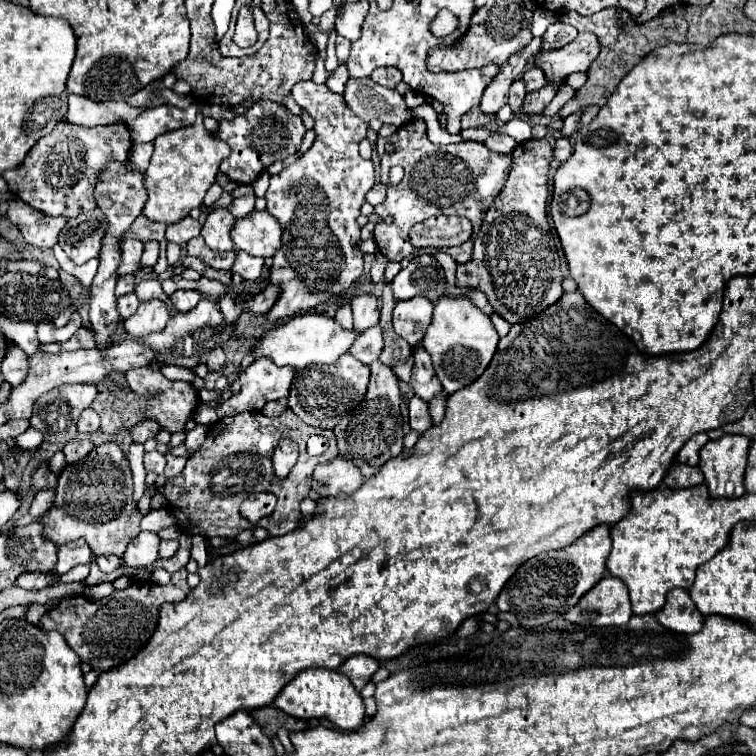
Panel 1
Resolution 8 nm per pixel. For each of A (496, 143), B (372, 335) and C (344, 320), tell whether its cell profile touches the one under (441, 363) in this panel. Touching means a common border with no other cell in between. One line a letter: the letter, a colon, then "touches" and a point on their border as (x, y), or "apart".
A: apart
B: apart
C: apart

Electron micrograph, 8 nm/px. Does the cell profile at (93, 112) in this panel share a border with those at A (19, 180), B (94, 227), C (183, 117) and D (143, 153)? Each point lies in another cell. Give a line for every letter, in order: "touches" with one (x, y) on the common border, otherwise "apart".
A: touches (96, 125)
B: apart
C: touches (135, 118)
D: apart

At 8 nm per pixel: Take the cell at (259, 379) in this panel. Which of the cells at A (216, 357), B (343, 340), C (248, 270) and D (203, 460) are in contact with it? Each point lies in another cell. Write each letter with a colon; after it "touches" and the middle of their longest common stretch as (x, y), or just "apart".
A: apart
B: touches (276, 363)
C: apart
D: touches (240, 413)

